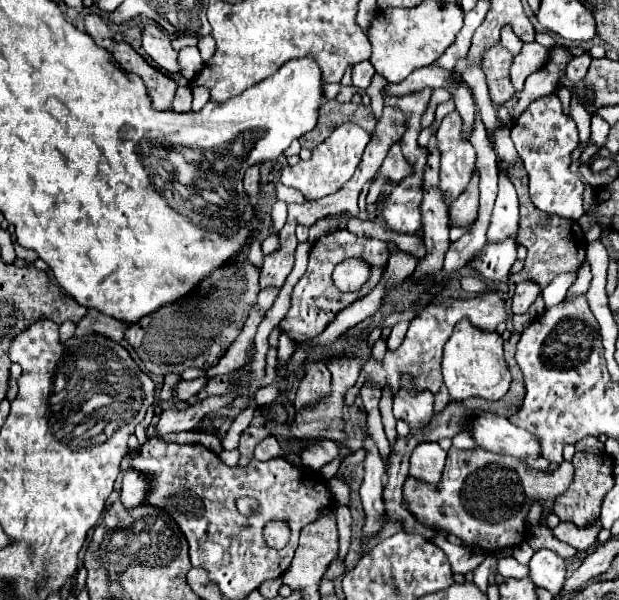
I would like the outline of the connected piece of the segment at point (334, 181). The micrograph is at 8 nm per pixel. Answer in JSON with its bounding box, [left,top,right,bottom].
[282,122,370,202]

